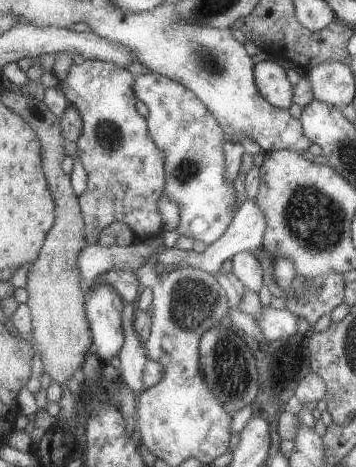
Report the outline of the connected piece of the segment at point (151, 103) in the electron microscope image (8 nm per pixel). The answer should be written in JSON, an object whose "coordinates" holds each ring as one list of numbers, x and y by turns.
{"coordinates":[[155,72,134,76,134,91,139,100,148,107,149,117,146,119,149,135,155,141,155,145,164,153,165,162,165,195,177,203,179,207,179,225,171,231,164,231,164,245,166,248,174,248,175,242,181,235,192,237,195,241,203,241,207,245,217,241,227,231,231,219,237,210,237,203,241,199,235,195,233,184,225,177,225,160,223,145,225,135,221,125,217,123,215,116,207,109,207,106,182,83,167,79,167,77]]}

